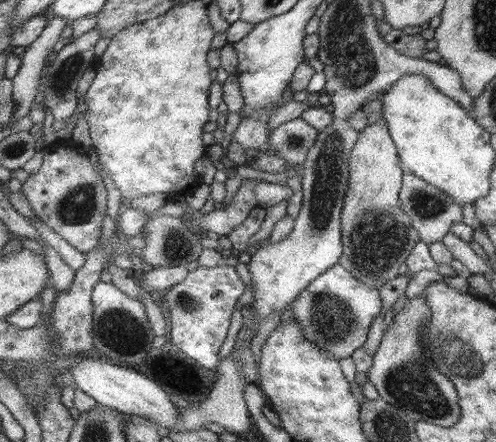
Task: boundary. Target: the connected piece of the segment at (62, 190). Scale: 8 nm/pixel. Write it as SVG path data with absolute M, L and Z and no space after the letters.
M58 141L44 151L39 171L23 183L22 194L29 200L33 213L53 232L61 235L81 253L94 250L101 237L101 225L107 215L107 189L91 167L87 152L79 145Z

